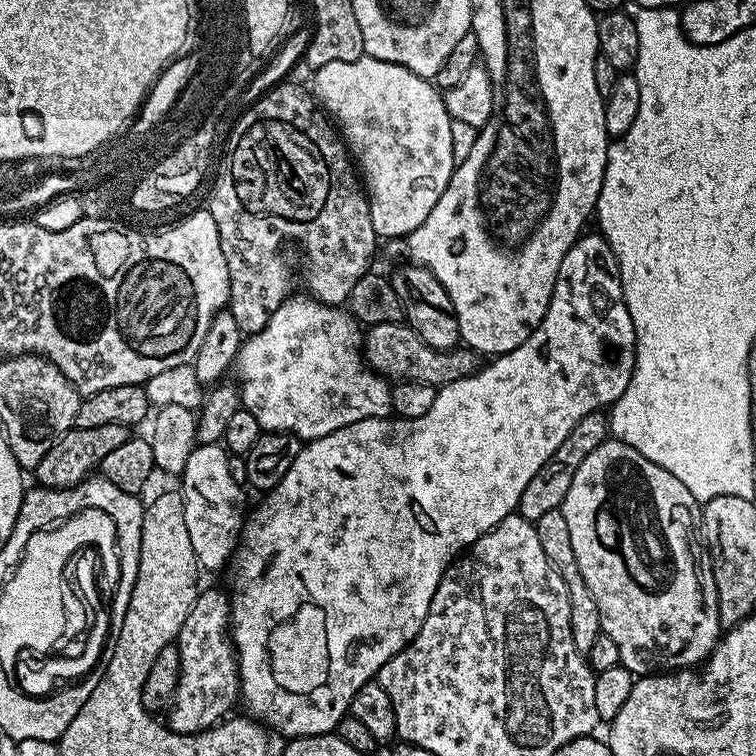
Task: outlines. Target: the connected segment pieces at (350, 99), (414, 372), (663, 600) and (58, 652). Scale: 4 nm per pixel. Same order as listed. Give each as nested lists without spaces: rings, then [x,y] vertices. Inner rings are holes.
[[[367,54],[354,62],[326,62],[326,66],[313,71],[310,88],[319,107],[334,121],[362,177],[377,237],[403,238],[422,226],[438,198],[442,198],[442,190],[446,190],[457,165],[450,138],[453,119],[444,105],[441,89],[431,79],[406,70],[406,66],[382,62]]]
[[[407,323],[373,324],[364,332],[364,359],[372,371],[392,382],[429,384],[438,389],[463,376],[473,376],[481,367],[481,357],[467,346],[457,346],[443,352],[426,346],[422,338]]]
[[[609,438],[602,442],[602,446],[597,446],[590,454],[586,454],[586,458],[582,461],[582,466],[578,466],[577,472],[574,473],[574,479],[570,481],[570,490],[566,490],[566,498],[564,504],[559,508],[562,514],[566,514],[566,523],[570,529],[570,542],[574,546],[574,558],[578,558],[578,570],[582,570],[582,578],[586,582],[586,586],[590,590],[590,594],[594,594],[594,602],[598,602],[598,614],[600,615],[600,630],[605,636],[609,636],[614,641],[614,646],[618,646],[618,658],[620,663],[624,665],[626,670],[630,670],[632,675],[639,678],[642,676],[651,676],[653,674],[663,674],[669,670],[688,670],[693,666],[703,665],[704,661],[712,655],[712,651],[716,649],[716,643],[719,642],[722,635],[720,619],[718,618],[718,590],[714,586],[714,574],[712,573],[712,559],[708,556],[708,550],[704,546],[704,538],[700,535],[700,514],[702,511],[701,501],[694,498],[694,494],[690,494],[690,490],[686,490],[686,486],[682,486],[682,482],[678,482],[678,478],[674,478],[674,474],[670,474],[670,470],[662,470],[662,466],[658,466],[654,462],[644,460],[642,454],[638,454],[638,450],[634,450],[634,446],[626,446],[620,440]],[[625,460],[628,464],[637,464],[644,471],[644,480],[608,480],[608,468],[612,468],[615,464],[620,464]]]
[[[100,636],[96,640],[96,644],[84,644],[81,648],[72,644],[68,649],[60,646],[52,648],[48,652],[21,650],[16,652],[13,665],[7,671],[8,683],[16,686],[17,690],[30,698],[59,699],[64,692],[69,692],[87,683],[92,672],[98,674],[104,672],[106,649],[109,644],[109,637],[107,640],[106,637]]]

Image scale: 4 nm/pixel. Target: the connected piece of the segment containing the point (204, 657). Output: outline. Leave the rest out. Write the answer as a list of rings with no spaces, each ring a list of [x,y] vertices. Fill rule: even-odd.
[[[206,588],[197,591],[194,606],[190,606],[186,622],[182,622],[178,637],[180,677],[172,695],[172,702],[166,709],[166,727],[182,736],[194,736],[197,732],[208,732],[215,728],[227,717],[224,715],[238,704],[240,696],[240,670],[236,662],[236,650],[230,639],[230,596],[227,591],[219,592],[216,588]]]

